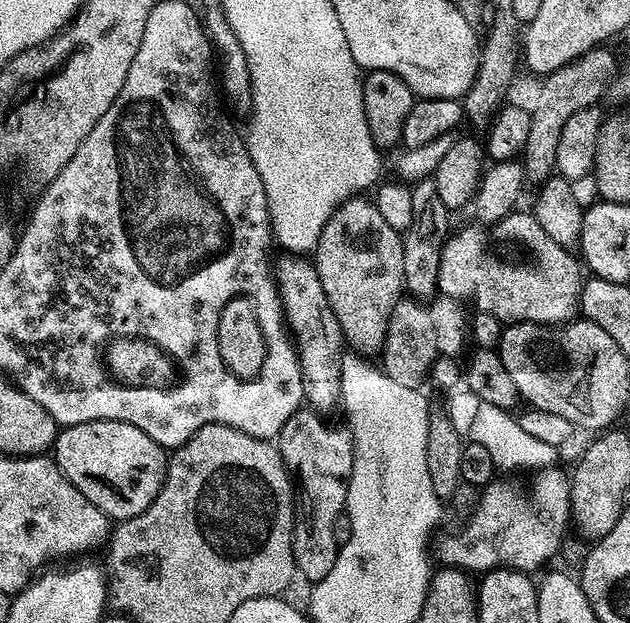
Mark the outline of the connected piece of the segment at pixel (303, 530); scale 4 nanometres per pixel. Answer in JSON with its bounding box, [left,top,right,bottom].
[277,407,355,583]

